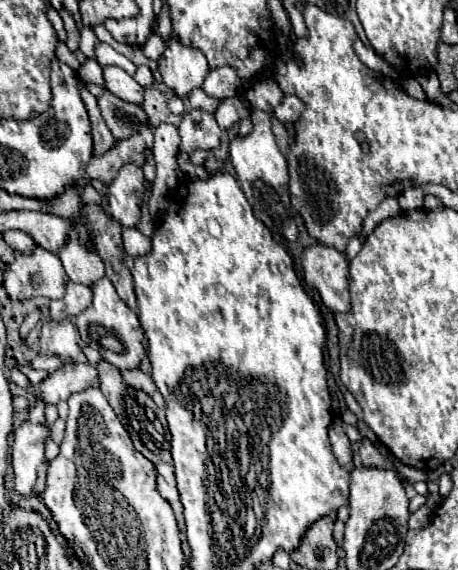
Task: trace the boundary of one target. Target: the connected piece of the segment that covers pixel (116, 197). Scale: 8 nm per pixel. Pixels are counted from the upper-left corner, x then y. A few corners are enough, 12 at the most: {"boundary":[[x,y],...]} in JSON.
{"boundary":[[124,165],[108,185],[108,213],[134,227],[140,221],[144,175]]}

